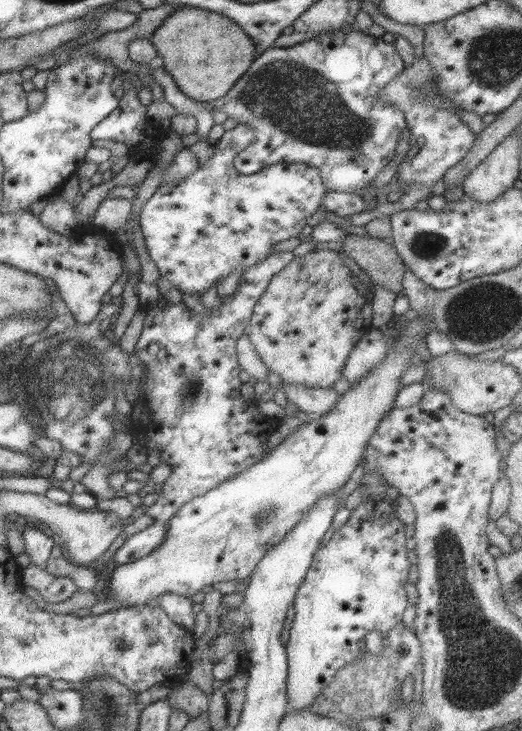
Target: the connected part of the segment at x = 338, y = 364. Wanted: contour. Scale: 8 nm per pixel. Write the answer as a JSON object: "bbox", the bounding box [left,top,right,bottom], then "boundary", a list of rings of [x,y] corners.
{"bbox":[245,248,373,389],"boundary":[[[314,248],[303,252],[302,256],[295,255],[269,280],[263,295],[253,306],[245,332],[259,360],[269,368],[269,372],[277,374],[283,384],[332,389],[333,384],[341,380],[341,370],[353,346],[373,328],[372,306],[361,294],[357,294],[351,284],[352,276],[337,250]]]}

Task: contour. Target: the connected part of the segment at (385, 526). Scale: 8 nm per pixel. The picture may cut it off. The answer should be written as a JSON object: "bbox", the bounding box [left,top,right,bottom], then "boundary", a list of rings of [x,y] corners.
{"bbox":[285,471,411,711],"boundary":[[[367,471],[359,487],[366,491],[364,498],[351,510],[347,522],[334,530],[329,542],[317,548],[293,598],[295,613],[285,646],[285,697],[291,711],[309,708],[335,671],[355,659],[359,639],[370,631],[386,634],[392,630],[408,605],[403,583],[411,565],[405,556],[404,525],[395,518],[395,501],[386,496],[390,485],[377,471]]]}

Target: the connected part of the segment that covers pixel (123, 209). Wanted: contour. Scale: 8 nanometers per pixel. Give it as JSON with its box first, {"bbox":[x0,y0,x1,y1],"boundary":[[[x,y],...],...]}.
{"bbox":[92,197,131,236],"boundary":[[[105,197],[97,206],[95,214],[93,214],[92,224],[104,231],[109,232],[112,236],[113,232],[118,228],[126,225],[128,213],[131,211],[131,200],[120,197]]]}

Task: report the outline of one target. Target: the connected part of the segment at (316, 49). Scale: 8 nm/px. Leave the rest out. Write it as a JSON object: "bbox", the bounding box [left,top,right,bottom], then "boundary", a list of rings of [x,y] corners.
{"bbox":[211,31,406,196],"boundary":[[[329,31],[320,37],[313,37],[304,42],[299,42],[289,47],[271,47],[261,52],[249,69],[237,80],[237,83],[221,98],[211,102],[217,110],[225,112],[229,118],[236,120],[238,124],[247,124],[253,130],[254,140],[242,152],[239,152],[232,161],[235,170],[241,174],[249,175],[261,170],[261,168],[277,165],[278,163],[304,163],[308,167],[315,167],[319,170],[320,177],[323,180],[327,191],[355,193],[362,196],[363,188],[369,184],[369,180],[386,166],[395,156],[395,145],[399,140],[401,130],[406,127],[403,111],[387,101],[381,101],[380,91],[390,82],[393,81],[404,70],[403,62],[398,56],[396,49],[392,44],[383,42],[382,38],[376,38],[364,32],[343,32]]]}

